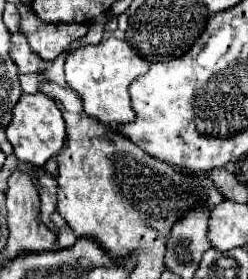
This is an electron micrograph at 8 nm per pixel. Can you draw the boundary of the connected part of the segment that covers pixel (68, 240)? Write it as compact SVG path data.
M56 211L51 217L52 222L57 227L57 231L59 231L59 236L57 239L57 245L59 245L59 249L69 249L69 247L73 247L75 245L75 233L71 231L71 228L65 223L63 218Z

